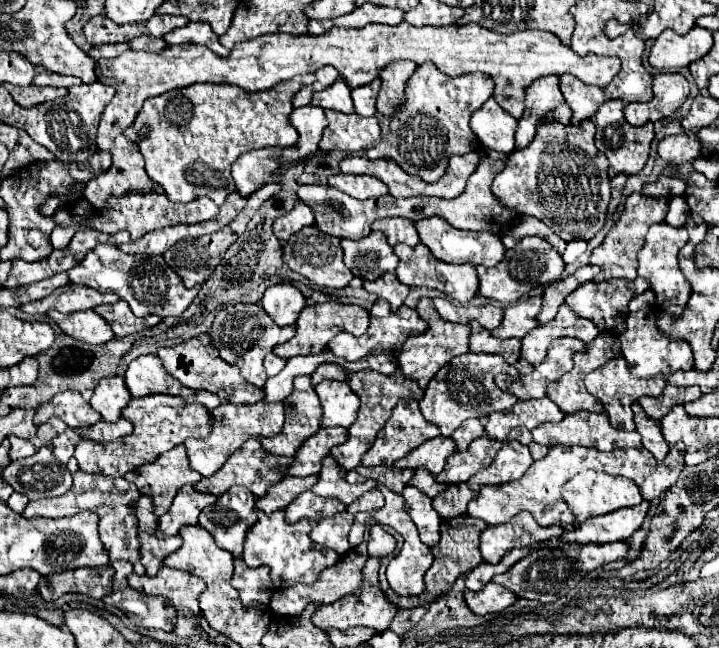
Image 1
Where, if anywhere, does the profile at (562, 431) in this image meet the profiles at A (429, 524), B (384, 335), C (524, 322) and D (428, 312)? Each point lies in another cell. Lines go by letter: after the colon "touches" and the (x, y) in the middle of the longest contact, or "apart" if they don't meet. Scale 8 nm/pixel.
A: apart
B: apart
C: apart
D: apart

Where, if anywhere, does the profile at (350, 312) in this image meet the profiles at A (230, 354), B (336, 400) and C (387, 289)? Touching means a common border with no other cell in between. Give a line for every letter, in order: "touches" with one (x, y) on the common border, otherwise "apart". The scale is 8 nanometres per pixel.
A: touches (286, 340)
B: apart
C: apart

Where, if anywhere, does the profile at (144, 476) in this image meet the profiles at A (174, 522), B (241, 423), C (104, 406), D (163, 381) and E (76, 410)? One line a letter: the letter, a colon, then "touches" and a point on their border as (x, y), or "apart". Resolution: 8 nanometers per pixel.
A: touches (174, 498)
B: touches (189, 462)
C: apart
D: apart
E: apart

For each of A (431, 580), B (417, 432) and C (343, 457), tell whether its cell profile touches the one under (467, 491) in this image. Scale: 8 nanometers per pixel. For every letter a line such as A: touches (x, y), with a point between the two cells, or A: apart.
A: touches (454, 517)
B: apart
C: apart

